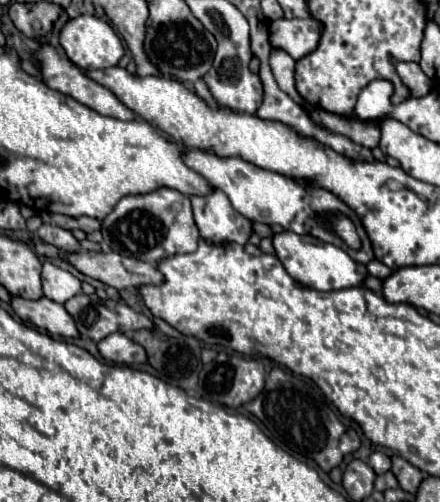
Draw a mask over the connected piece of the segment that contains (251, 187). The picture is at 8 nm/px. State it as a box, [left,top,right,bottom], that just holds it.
[182,150,374,264]

